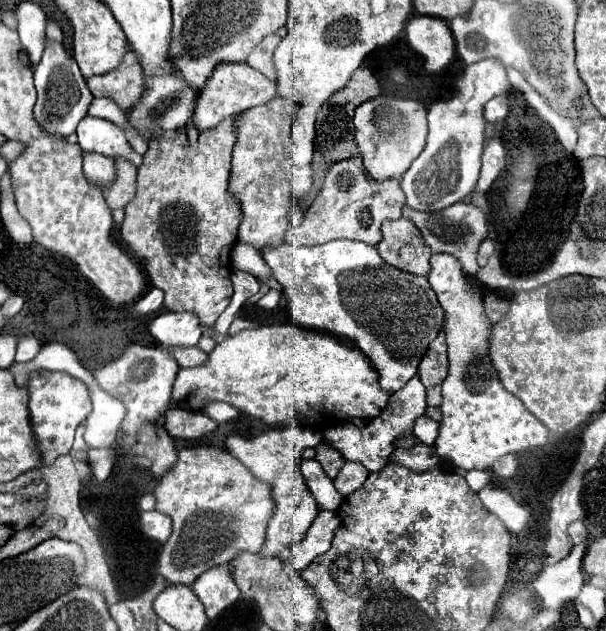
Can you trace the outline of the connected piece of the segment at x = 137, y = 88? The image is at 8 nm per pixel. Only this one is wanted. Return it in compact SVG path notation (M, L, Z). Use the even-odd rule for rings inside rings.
M128 48L120 66L112 72L86 78L86 84L94 96L112 98L122 112L130 112L144 94L144 70L134 50Z

